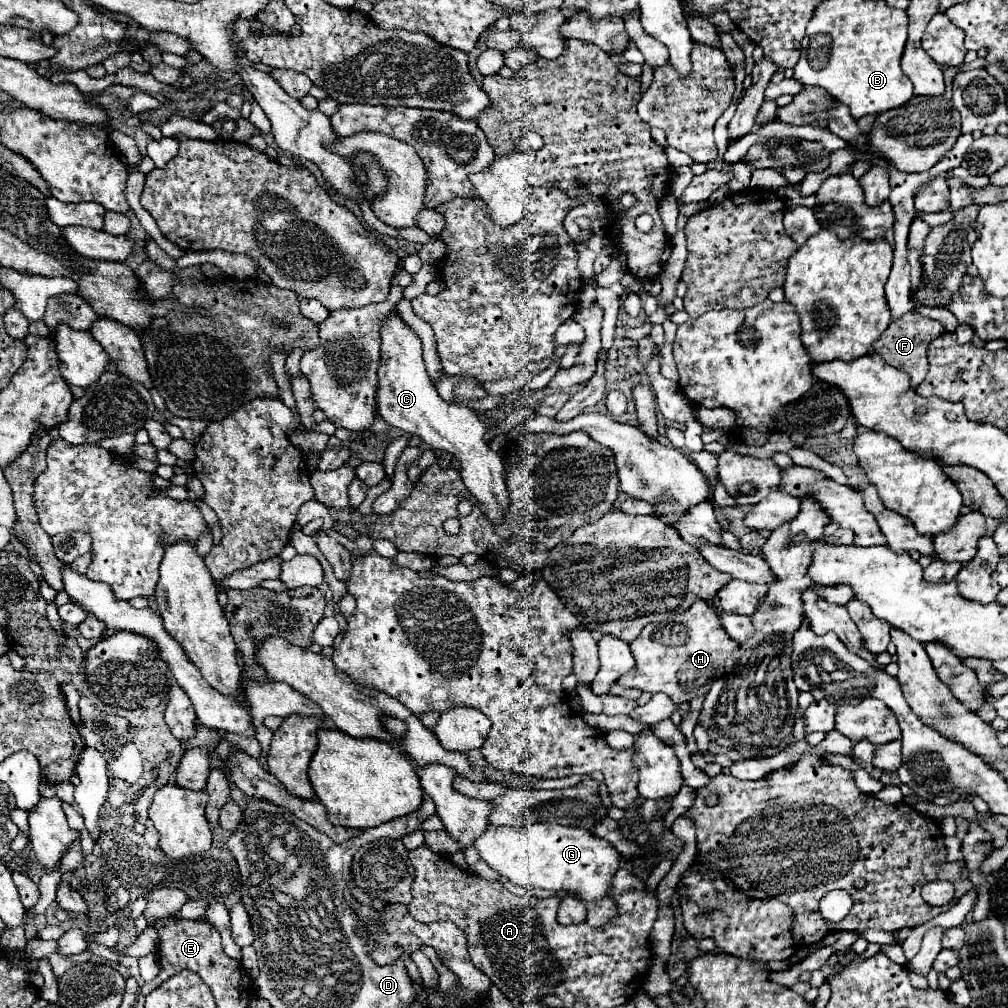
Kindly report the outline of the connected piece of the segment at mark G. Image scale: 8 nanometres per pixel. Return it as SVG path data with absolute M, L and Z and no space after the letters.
M533 823L523 827L495 827L489 825L483 835L473 843L481 859L511 883L541 887L541 889L567 889L579 893L583 899L593 901L609 893L611 879L619 867L619 851L597 837L595 833L579 827L565 827L557 823Z

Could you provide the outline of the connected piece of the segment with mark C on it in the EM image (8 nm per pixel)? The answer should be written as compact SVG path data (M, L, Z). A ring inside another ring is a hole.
M393 315L387 317L385 327L381 329L381 363L379 363L379 389L377 389L377 409L379 415L391 423L391 427L399 427L405 433L421 437L431 449L447 451L461 461L463 483L473 493L473 497L483 503L483 511L495 523L501 521L505 507L509 505L505 479L503 479L503 459L499 453L491 451L485 443L485 423L475 415L473 409L465 405L451 405L443 401L425 371L425 363L421 357L421 339L413 333L407 323Z

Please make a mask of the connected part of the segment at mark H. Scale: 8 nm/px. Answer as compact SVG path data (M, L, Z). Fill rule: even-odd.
M699 599L683 615L673 617L669 623L651 623L651 625L645 625L641 629L641 635L635 641L631 641L629 647L633 651L633 657L635 657L637 665L627 675L619 677L617 683L621 687L635 687L635 689L641 689L645 693L659 693L659 691L667 693L679 705L683 701L691 701L693 697L705 695L709 691L711 679L723 675L725 659L733 651L739 649L739 643L735 643L733 639L729 639L729 635L723 631L721 623L717 619L717 609L709 607L707 601Z

